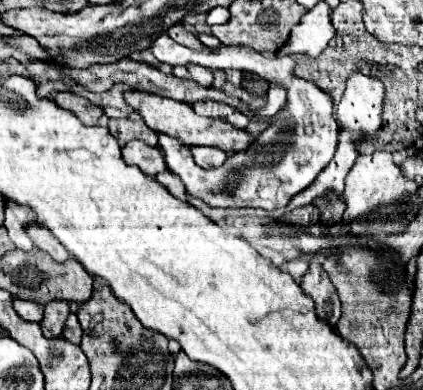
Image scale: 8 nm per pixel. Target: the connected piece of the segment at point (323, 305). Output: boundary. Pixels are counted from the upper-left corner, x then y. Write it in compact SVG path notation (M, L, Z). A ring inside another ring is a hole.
M314 258L310 262L310 270L302 278L300 288L314 300L316 316L334 328L340 318L340 300L336 290L332 288L332 282L328 280L328 274L320 264L320 258Z

